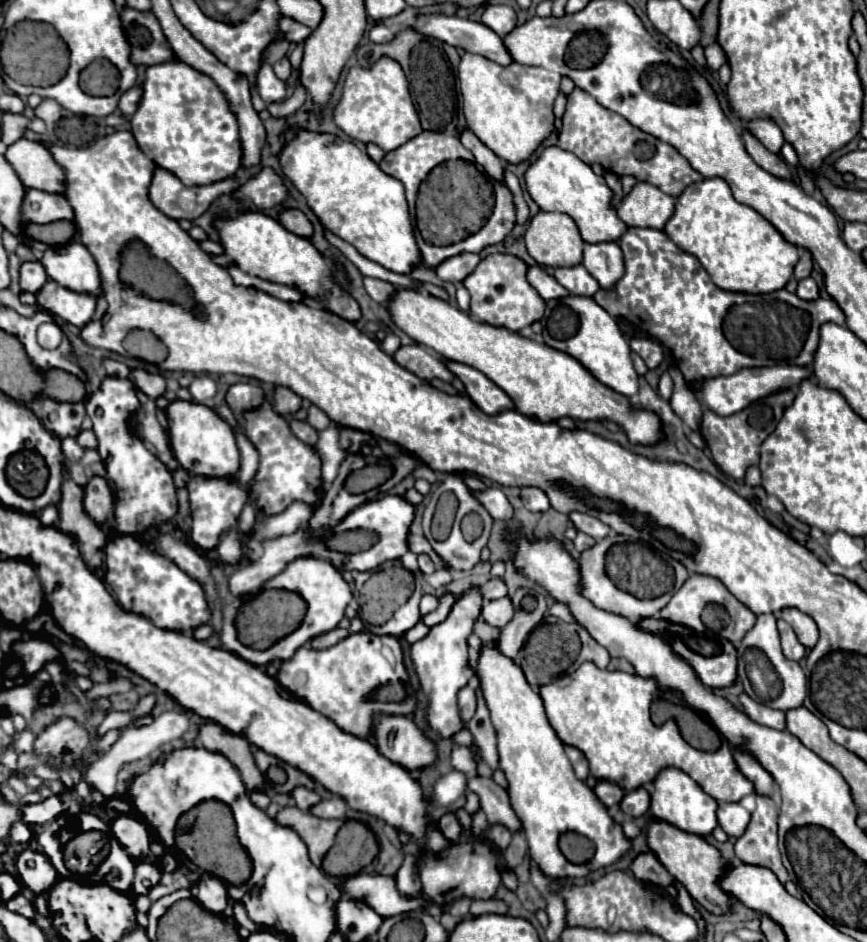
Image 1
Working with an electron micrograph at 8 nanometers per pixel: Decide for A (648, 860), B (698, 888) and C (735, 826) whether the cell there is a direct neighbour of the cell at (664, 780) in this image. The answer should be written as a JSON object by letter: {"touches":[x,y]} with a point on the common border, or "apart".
{"A":"apart","B":{"touches":[679,828]},"C":{"touches":[716,815]}}

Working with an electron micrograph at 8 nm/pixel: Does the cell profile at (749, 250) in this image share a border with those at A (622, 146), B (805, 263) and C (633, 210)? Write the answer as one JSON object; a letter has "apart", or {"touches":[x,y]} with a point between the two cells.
{"A":{"touches":[689,184]},"B":{"touches":[796,262]},"C":{"touches":[671,215]}}

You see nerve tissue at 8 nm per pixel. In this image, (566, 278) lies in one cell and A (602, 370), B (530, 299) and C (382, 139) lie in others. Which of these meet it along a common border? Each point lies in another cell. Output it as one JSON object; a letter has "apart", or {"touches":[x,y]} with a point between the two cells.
{"A":{"touches":[580,295]},"B":"apart","C":"apart"}

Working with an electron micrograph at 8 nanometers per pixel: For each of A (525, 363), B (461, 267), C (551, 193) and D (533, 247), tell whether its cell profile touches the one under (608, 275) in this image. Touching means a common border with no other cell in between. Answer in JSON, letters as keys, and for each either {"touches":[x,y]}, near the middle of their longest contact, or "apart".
{"A":"apart","B":"apart","C":{"touches":[601,241]},"D":{"touches":[582,253]}}

